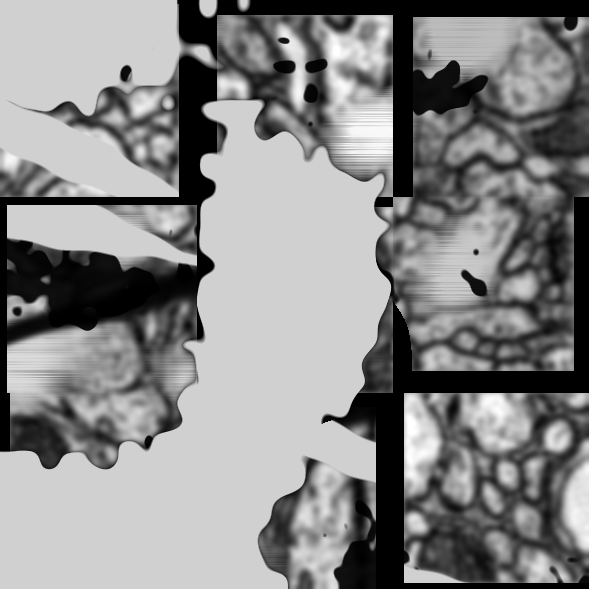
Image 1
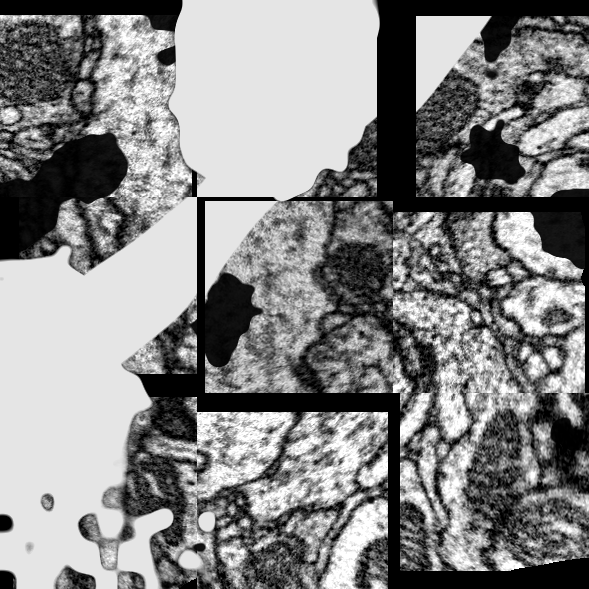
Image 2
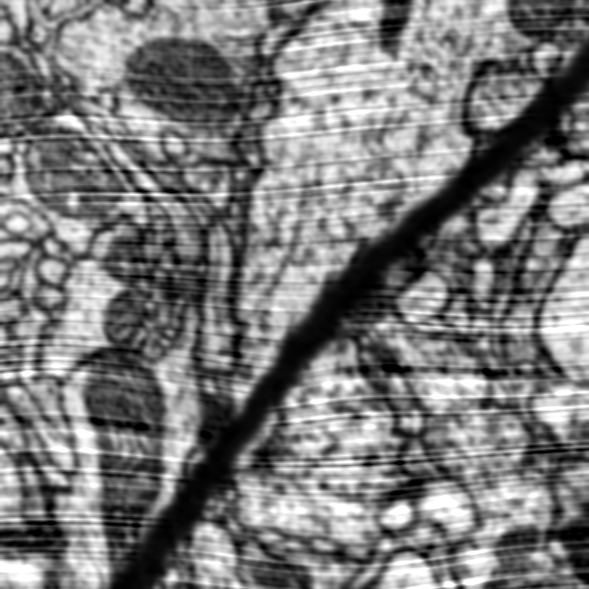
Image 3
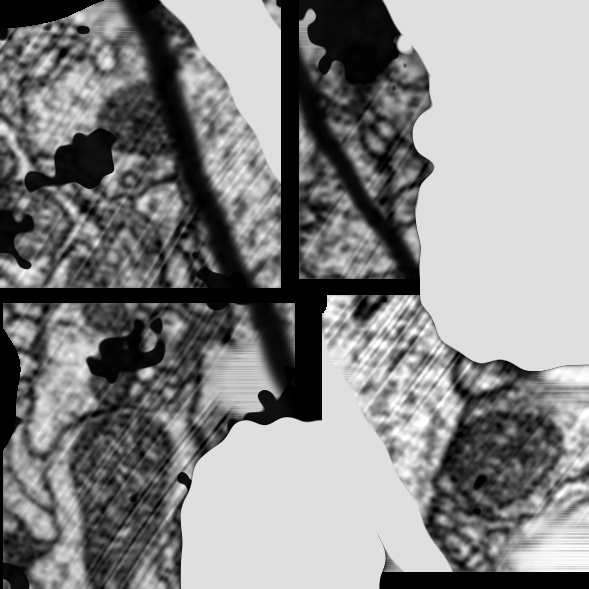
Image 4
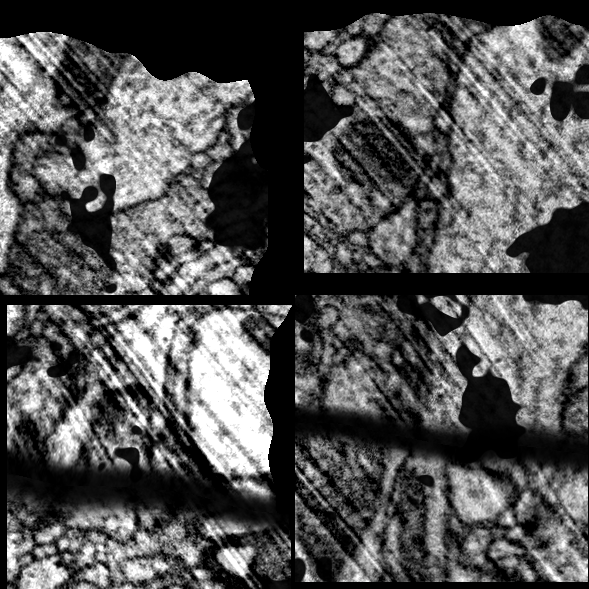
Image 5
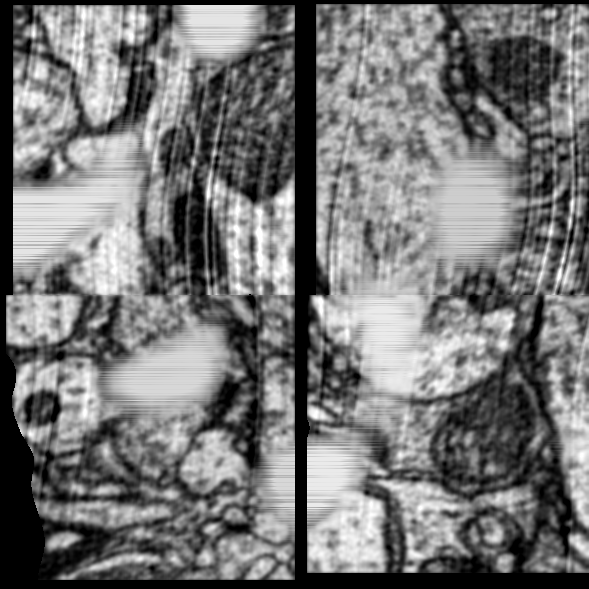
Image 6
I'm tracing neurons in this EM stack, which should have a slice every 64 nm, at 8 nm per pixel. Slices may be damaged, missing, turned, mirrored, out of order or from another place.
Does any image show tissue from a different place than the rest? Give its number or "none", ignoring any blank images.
1

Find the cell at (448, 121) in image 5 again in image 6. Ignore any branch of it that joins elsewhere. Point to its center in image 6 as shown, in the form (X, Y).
(454, 39)

